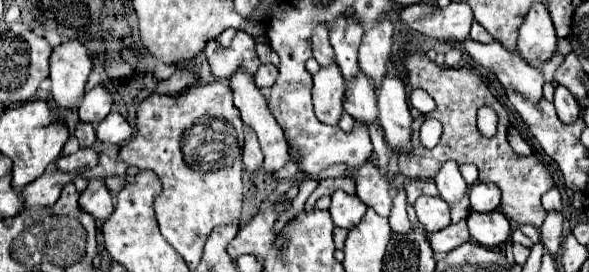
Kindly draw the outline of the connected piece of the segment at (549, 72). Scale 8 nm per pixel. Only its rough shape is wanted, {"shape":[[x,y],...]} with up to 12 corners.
{"shape":[[557,54],[540,68],[545,82],[552,82],[565,57]]}

